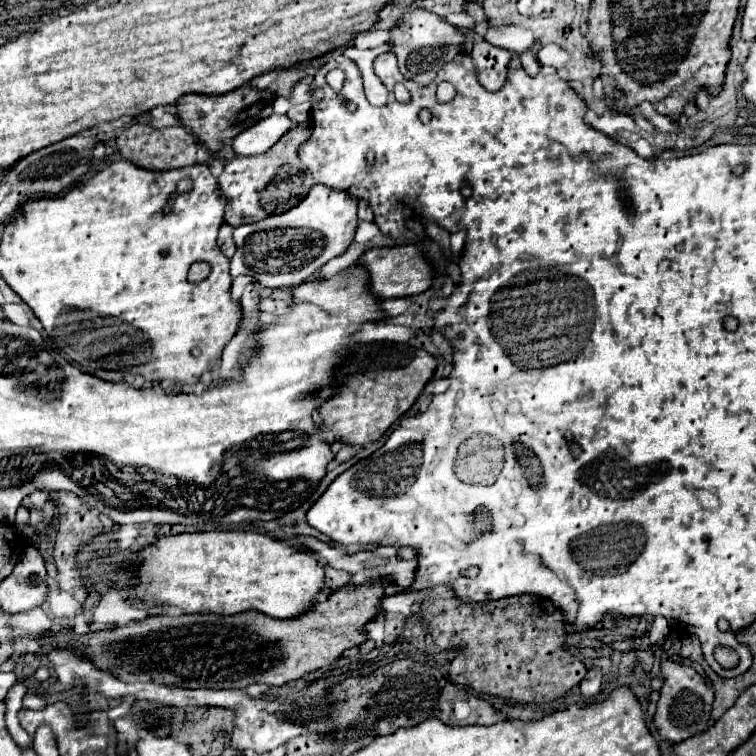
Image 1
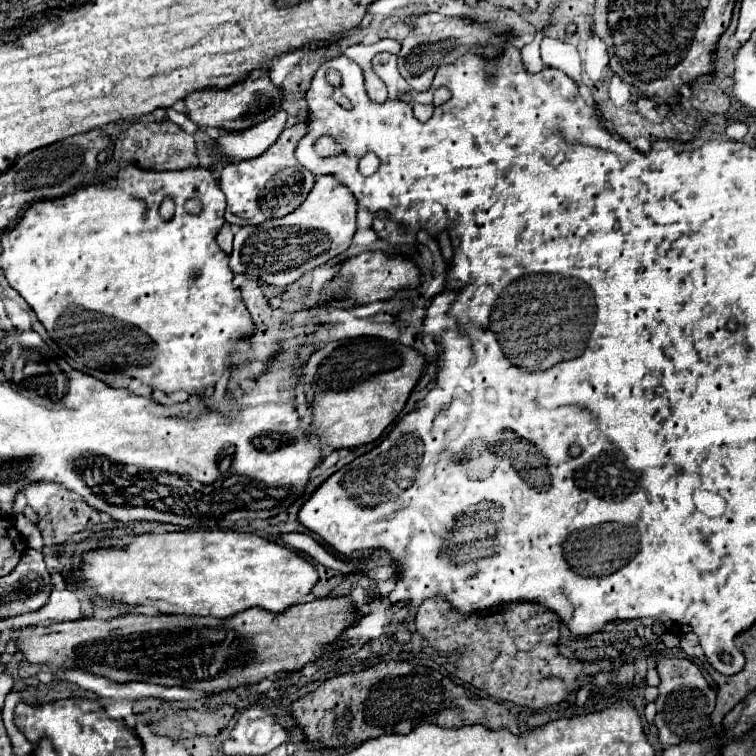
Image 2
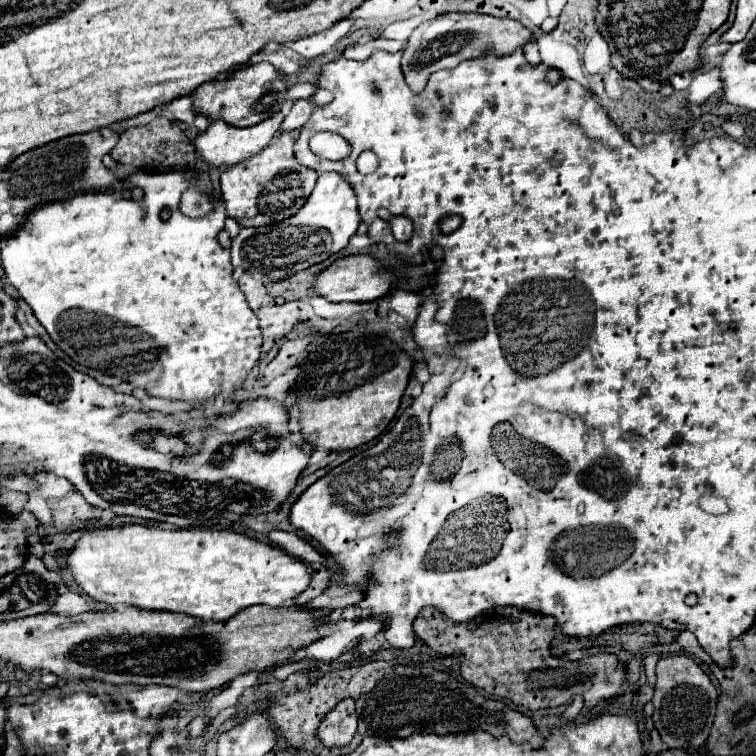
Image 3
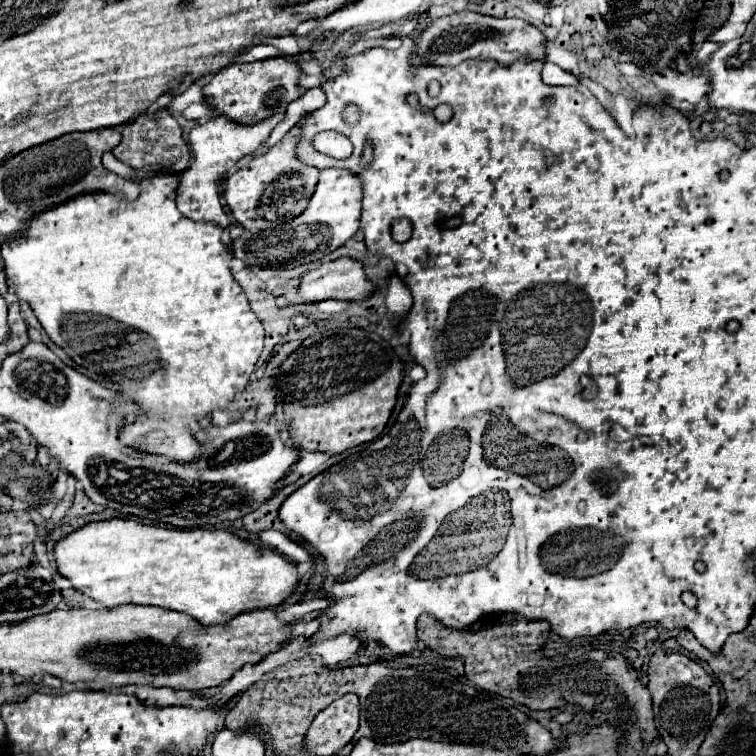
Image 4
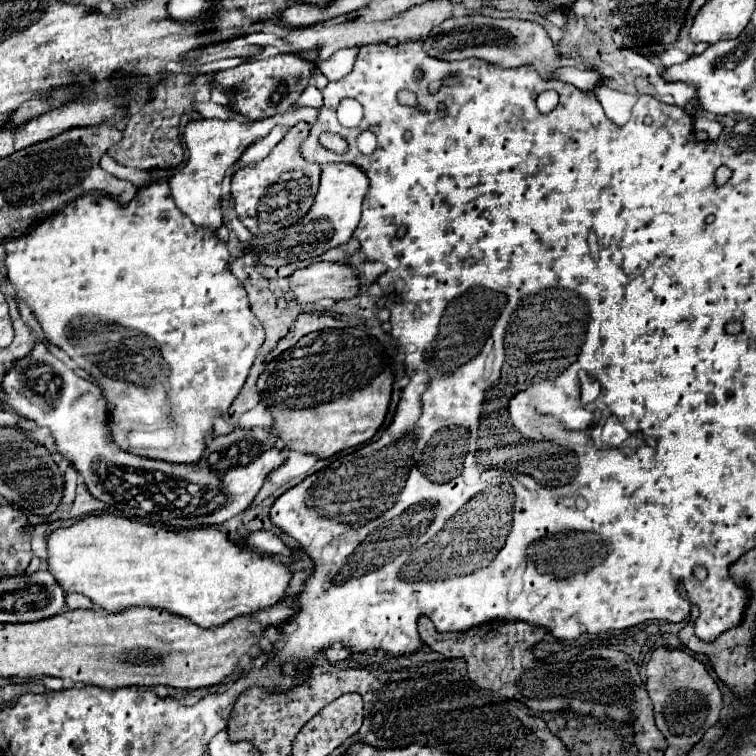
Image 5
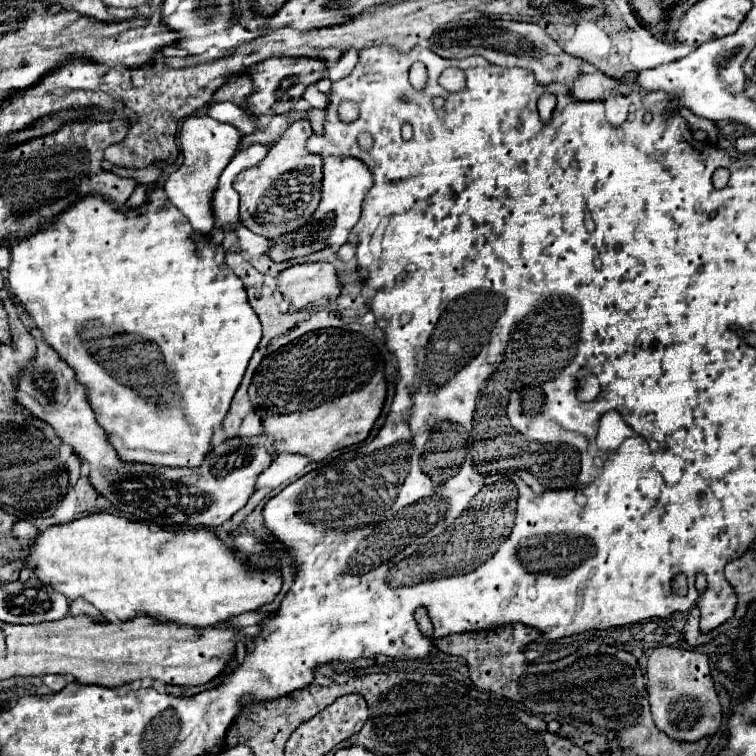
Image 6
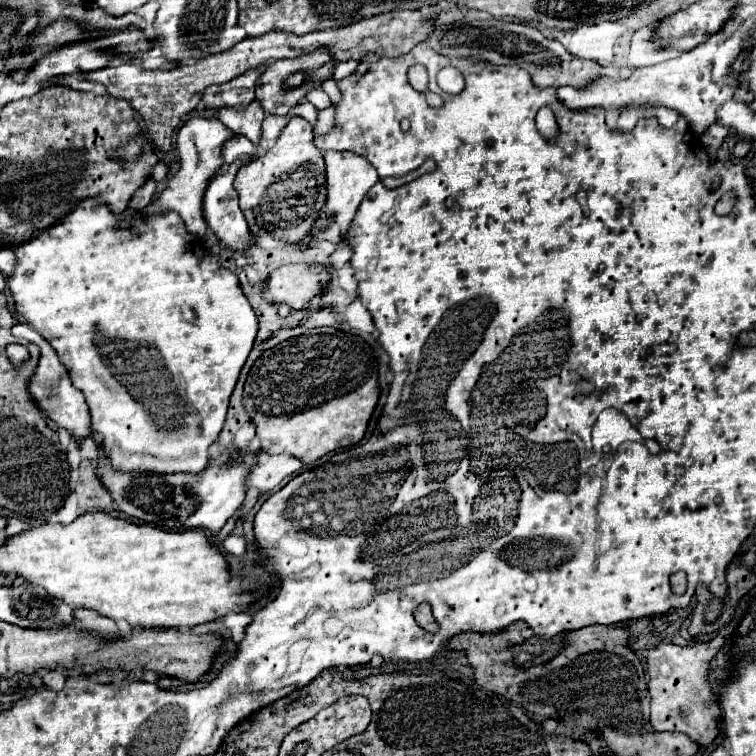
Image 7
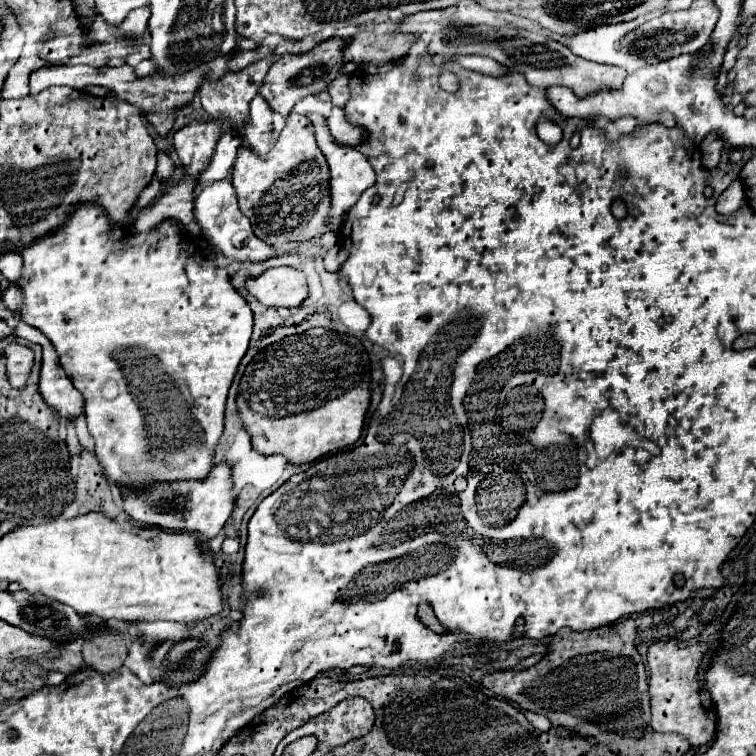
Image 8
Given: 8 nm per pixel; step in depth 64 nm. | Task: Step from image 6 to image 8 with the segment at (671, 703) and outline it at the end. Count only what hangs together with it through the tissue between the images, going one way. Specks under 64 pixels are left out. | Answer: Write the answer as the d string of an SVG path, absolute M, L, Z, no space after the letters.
M654 642L648 648L648 668L650 668L650 704L652 704L652 726L664 726L664 732L678 732L682 734L693 748L709 744L714 739L714 730L716 730L716 712L714 704L708 696L708 692L702 688L700 680L696 678L698 674L698 664L702 654L708 650L706 644L694 644L686 648L678 648L676 642Z

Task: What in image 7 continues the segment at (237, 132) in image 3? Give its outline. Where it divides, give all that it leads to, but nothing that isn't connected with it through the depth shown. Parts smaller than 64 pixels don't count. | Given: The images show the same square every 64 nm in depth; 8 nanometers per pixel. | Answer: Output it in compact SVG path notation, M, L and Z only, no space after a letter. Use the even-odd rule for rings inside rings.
M333 105L318 111L318 122L314 125L314 135L324 135L334 128L335 107ZM190 118L176 134L176 148L180 154L180 170L176 172L176 178L170 178L166 190L158 196L158 200L154 200L152 204L148 204L144 208L144 214L152 216L152 214L160 214L160 212L176 212L182 216L186 228L190 234L196 236L204 236L206 234L206 224L200 212L200 200L204 196L204 188L208 184L208 180L216 174L216 170L220 168L222 160L220 160L220 148L222 144L232 138L232 130L228 130L218 118Z

